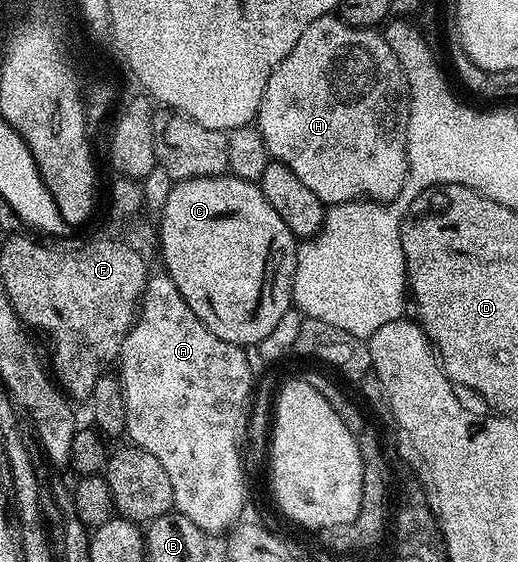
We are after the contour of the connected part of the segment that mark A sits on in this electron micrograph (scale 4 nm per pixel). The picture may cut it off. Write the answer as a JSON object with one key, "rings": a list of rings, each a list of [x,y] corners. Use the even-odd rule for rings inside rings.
{"rings":[[[158,270],[155,276],[153,273],[147,279],[138,315],[122,343],[120,379],[122,397],[126,403],[126,436],[129,443],[133,447],[148,450],[148,454],[152,454],[152,458],[160,461],[160,466],[164,466],[168,479],[172,481],[174,508],[180,514],[187,516],[192,522],[196,522],[196,526],[200,526],[200,530],[207,534],[213,534],[213,532],[229,533],[230,529],[239,523],[242,515],[241,507],[245,504],[245,498],[248,495],[246,476],[242,473],[242,444],[244,448],[244,437],[247,435],[250,423],[250,409],[247,405],[251,403],[252,389],[255,384],[254,376],[250,373],[250,360],[246,357],[246,352],[245,347],[232,342],[224,342],[224,338],[216,338],[216,334],[212,334],[212,330],[208,330],[208,326],[204,326],[204,322],[200,322],[200,318],[196,318],[196,314],[192,314],[192,306],[188,306],[188,302],[184,302],[184,298],[180,294],[180,290],[176,290],[176,282],[172,282],[172,278],[162,270]]]}

